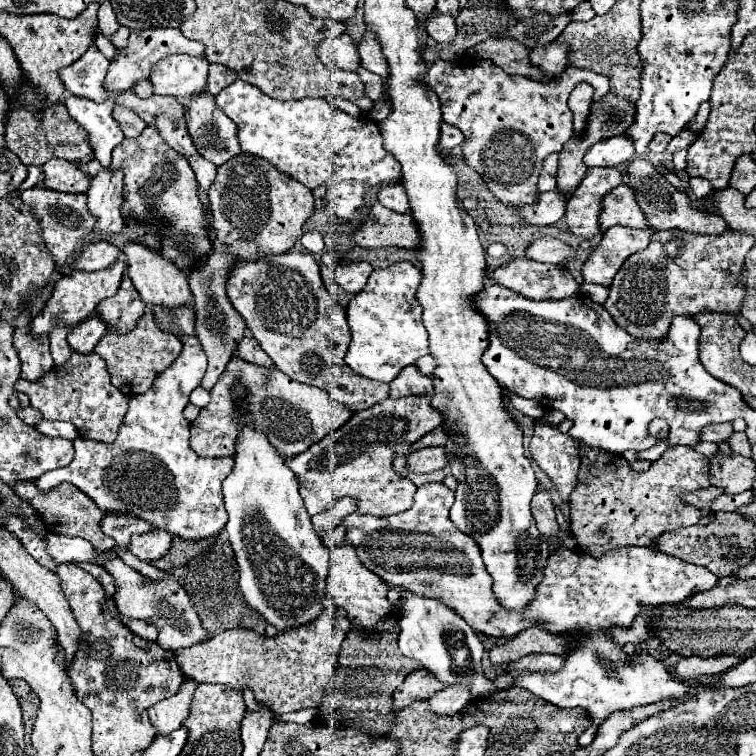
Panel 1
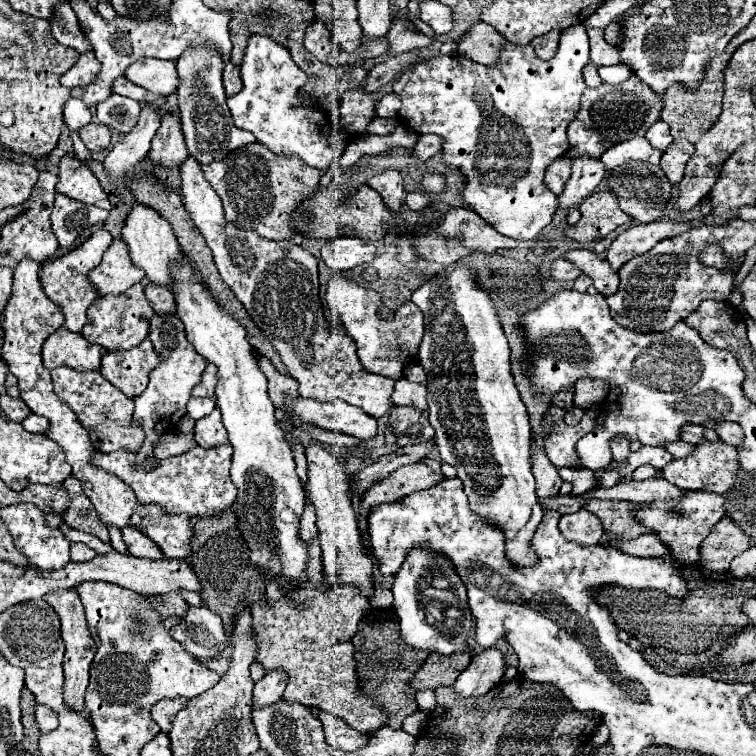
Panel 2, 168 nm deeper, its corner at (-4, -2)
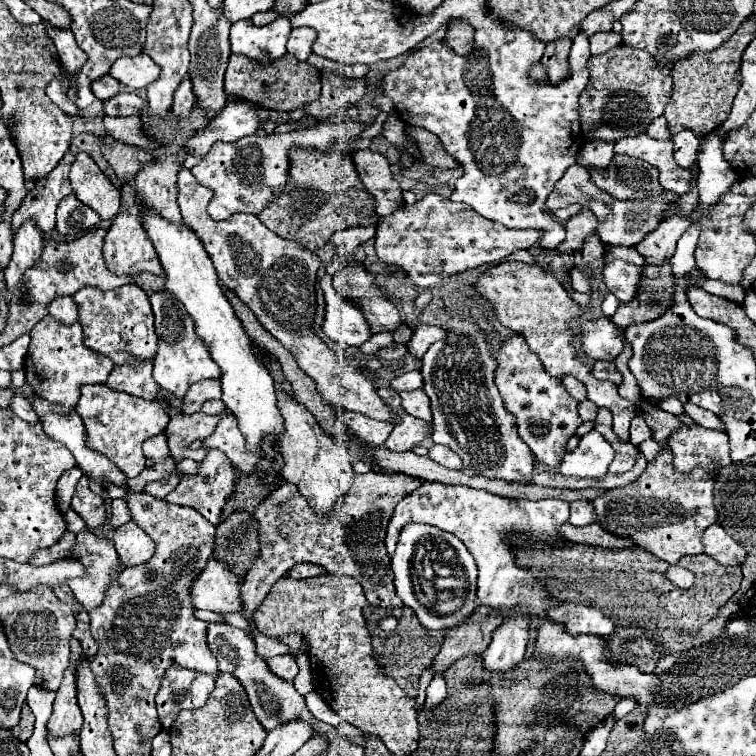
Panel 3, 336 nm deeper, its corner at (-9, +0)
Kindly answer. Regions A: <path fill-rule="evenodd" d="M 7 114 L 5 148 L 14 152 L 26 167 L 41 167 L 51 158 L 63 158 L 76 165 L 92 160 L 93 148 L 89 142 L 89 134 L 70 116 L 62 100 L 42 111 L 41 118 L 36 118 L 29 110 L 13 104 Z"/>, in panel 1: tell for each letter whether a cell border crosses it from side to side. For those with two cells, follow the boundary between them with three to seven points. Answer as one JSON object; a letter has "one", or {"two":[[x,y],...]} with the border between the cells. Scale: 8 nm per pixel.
{"A":"one"}

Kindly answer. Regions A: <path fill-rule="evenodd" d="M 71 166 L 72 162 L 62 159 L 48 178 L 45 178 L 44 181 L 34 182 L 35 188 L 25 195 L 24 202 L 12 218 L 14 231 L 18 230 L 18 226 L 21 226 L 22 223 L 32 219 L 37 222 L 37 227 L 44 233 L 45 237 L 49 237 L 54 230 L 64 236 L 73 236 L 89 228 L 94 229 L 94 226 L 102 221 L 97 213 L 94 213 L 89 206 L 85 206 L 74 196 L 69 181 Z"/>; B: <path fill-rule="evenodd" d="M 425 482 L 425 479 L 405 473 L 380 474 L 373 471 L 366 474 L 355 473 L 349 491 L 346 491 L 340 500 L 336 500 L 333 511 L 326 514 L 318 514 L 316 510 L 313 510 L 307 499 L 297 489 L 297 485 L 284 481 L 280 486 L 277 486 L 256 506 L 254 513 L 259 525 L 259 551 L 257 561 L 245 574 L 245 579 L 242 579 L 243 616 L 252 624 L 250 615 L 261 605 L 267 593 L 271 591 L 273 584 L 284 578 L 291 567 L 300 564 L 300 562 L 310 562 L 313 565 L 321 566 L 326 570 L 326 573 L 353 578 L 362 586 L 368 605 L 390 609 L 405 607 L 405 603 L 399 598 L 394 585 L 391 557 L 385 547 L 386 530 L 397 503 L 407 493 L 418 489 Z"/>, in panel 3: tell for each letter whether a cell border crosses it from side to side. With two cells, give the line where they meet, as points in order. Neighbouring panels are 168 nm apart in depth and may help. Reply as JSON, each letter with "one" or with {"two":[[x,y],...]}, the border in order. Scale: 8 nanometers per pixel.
{"A":{"two":[[72,193],[67,195],[56,207],[56,229]]},"B":"one"}

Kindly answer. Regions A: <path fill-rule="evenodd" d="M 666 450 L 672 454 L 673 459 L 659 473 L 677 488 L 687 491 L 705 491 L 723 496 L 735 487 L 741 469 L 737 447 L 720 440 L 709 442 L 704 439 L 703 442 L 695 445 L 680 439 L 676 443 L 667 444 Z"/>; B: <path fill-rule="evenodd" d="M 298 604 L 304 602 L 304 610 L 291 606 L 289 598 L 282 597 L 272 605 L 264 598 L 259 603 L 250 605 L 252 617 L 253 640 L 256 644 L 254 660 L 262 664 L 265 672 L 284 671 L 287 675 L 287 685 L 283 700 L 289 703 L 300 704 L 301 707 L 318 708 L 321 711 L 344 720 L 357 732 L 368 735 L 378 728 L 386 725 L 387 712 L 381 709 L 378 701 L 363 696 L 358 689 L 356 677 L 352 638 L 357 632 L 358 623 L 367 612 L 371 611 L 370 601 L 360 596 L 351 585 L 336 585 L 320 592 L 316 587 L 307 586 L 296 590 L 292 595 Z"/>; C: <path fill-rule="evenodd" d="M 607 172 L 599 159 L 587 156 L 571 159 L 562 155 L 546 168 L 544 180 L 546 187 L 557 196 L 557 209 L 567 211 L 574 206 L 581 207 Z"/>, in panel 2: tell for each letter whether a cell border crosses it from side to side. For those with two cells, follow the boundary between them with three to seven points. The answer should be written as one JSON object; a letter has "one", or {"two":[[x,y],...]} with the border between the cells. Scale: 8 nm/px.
{"A":{"two":[[697,445],[690,455],[673,459]]},"B":"one","C":{"two":[[572,159],[570,162],[570,174],[557,197]]}}

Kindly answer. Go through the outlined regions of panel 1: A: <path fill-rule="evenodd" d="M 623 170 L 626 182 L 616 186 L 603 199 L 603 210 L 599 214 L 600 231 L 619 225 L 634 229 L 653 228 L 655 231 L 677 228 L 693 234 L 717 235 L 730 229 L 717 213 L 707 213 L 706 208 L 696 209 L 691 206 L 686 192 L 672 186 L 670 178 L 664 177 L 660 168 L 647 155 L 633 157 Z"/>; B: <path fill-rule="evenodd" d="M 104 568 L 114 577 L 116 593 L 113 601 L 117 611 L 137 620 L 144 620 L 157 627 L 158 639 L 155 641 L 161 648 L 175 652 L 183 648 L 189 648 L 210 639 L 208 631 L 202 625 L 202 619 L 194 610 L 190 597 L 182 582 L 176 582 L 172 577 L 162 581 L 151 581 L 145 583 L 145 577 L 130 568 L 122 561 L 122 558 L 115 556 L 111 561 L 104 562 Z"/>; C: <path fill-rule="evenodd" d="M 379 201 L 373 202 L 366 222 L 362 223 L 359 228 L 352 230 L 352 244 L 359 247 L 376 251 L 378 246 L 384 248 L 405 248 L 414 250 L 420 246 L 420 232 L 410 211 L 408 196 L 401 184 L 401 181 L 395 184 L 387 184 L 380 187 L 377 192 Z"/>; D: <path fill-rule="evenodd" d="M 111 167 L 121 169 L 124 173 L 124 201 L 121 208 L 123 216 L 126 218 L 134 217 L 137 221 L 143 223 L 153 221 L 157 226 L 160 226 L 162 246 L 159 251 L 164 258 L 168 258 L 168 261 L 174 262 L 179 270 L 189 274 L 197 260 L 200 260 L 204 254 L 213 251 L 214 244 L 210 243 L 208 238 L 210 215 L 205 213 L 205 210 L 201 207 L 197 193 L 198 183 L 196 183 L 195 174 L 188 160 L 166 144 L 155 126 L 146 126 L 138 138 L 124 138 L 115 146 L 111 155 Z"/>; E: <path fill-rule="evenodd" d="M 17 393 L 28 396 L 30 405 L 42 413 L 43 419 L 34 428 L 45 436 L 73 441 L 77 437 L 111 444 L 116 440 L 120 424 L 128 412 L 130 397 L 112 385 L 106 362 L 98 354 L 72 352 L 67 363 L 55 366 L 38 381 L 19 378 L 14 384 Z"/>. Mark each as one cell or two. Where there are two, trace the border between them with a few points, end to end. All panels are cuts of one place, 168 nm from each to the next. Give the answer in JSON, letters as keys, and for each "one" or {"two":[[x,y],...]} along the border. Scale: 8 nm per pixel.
{"A":{"two":[[626,182],[633,192],[635,201],[639,205],[640,211],[649,227]]},"B":"one","C":{"two":[[378,201],[395,211],[410,213]]},"D":"one","E":{"two":[[43,419],[69,421],[79,436]]}}

